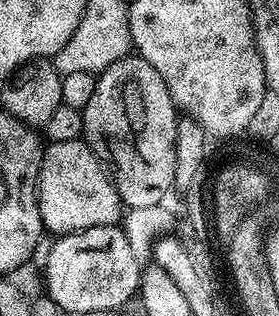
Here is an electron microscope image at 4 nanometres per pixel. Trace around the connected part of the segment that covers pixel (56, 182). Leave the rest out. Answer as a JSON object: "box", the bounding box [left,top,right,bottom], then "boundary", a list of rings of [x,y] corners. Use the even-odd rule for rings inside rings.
{"box":[36,138,122,236],"boundary":[[[83,138],[74,141],[58,141],[48,143],[44,148],[40,179],[36,182],[36,199],[40,202],[40,216],[49,232],[56,231],[57,236],[72,235],[75,231],[85,231],[95,227],[115,227],[121,221],[122,204],[120,194],[109,168],[93,153],[92,148]]]}

